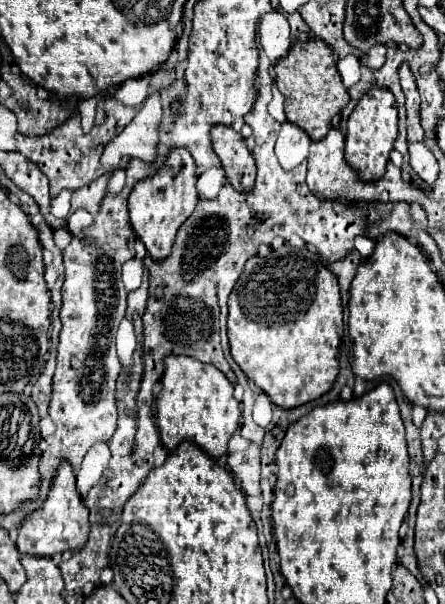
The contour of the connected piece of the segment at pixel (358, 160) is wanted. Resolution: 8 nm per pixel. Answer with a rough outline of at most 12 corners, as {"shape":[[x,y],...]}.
{"shape":[[373,85],[347,121],[345,159],[377,181],[397,139],[389,89]]}

